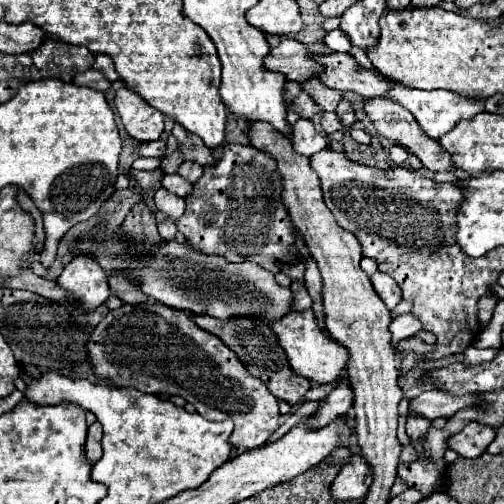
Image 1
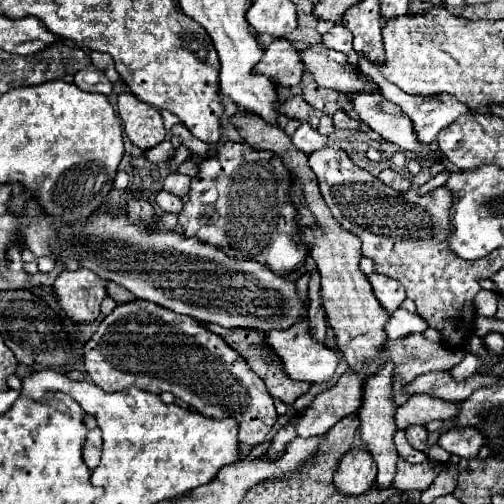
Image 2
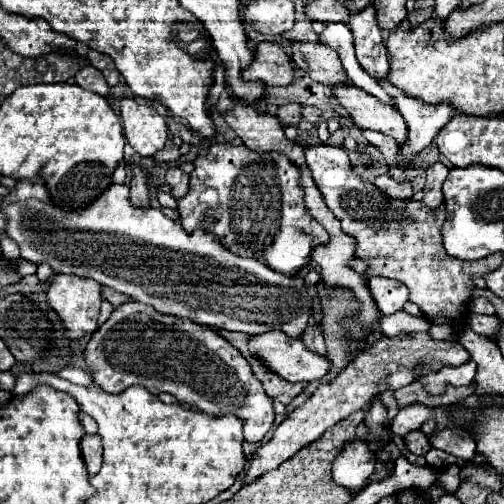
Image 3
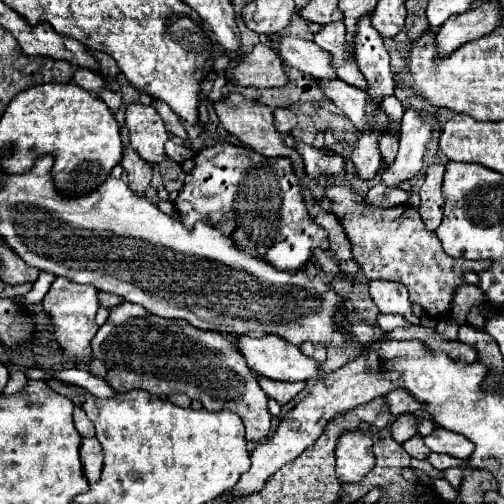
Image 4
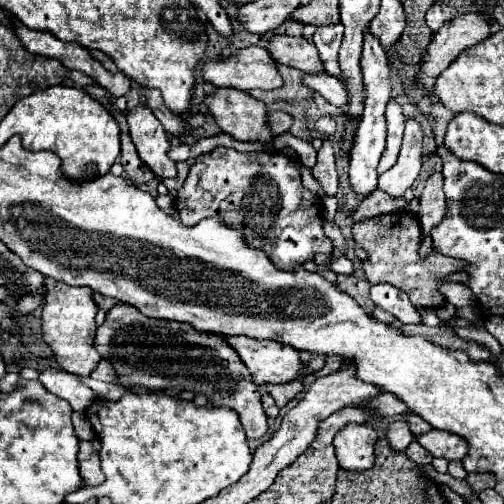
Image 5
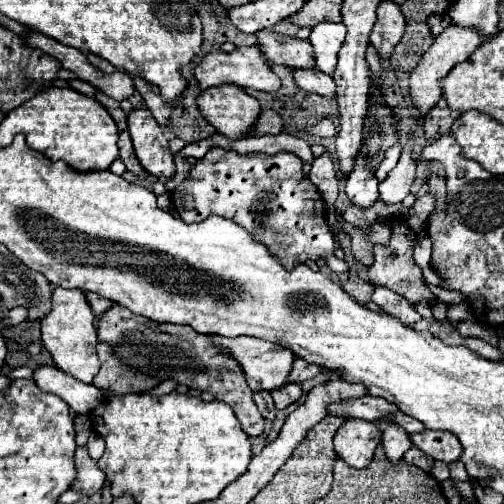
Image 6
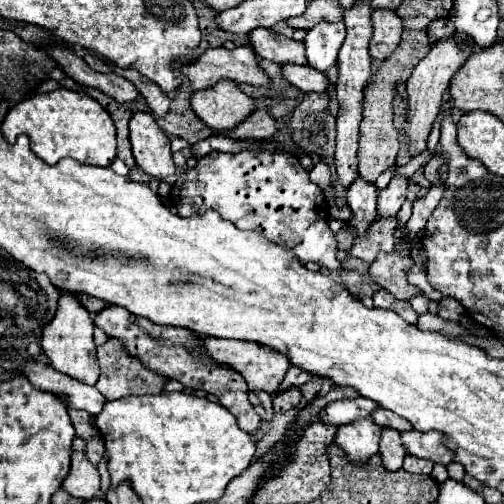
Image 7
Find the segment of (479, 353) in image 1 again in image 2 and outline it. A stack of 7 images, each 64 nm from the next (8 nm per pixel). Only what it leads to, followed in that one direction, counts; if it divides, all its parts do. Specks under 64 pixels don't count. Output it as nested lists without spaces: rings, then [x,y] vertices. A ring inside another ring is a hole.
[[[466,352],[466,354],[464,354],[464,360],[462,360],[458,366],[452,368],[452,376],[456,376],[456,380],[464,380],[464,378],[468,378],[470,374],[474,374],[474,372],[480,368],[480,364],[482,364],[482,360],[480,360],[476,354]]]

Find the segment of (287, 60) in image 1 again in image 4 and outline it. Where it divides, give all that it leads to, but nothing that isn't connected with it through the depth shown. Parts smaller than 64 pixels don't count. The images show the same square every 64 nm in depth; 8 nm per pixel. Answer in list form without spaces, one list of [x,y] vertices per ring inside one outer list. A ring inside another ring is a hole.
[[[256,44],[252,52],[244,54],[240,64],[228,68],[226,74],[234,86],[274,88],[288,84],[284,60],[280,60],[280,54],[266,44]]]

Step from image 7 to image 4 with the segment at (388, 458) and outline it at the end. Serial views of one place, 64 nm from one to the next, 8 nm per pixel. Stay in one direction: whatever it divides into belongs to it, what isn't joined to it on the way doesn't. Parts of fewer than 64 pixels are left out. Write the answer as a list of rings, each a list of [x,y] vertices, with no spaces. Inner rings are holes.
[[[404,414],[404,416],[398,416],[394,422],[392,422],[392,438],[396,442],[406,442],[410,436],[416,434],[416,424],[418,424],[418,416],[414,414]]]

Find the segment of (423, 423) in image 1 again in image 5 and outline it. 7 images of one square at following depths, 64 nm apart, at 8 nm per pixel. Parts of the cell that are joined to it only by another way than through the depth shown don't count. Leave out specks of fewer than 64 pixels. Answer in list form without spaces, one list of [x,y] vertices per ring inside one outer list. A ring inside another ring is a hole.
[[[412,440],[412,444],[406,448],[406,454],[410,460],[414,460],[416,464],[430,464],[432,462],[432,456],[426,448],[422,448],[416,440]]]

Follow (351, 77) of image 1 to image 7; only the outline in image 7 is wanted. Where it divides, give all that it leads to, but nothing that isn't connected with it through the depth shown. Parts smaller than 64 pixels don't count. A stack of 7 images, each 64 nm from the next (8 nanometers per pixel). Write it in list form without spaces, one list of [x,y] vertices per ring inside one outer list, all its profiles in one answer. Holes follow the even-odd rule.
[[[256,28],[250,34],[250,42],[260,58],[272,60],[276,64],[306,64],[304,42],[296,42],[268,28]]]

